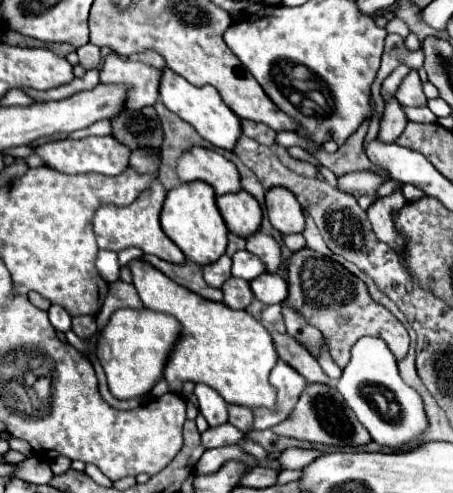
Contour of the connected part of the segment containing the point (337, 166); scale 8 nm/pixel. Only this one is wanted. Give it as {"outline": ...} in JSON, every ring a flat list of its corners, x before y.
{"outline":[[371,119,365,120,358,130,338,148,338,152,328,154,326,150,320,148,320,150,314,152,314,158,316,158,322,166,328,166,336,176,346,174,346,172,354,172,354,170,366,170,366,168,378,170,380,174,386,176,386,172,380,170,380,168,376,168,376,166,366,158,366,154,364,154,363,143,369,129,370,120]]}

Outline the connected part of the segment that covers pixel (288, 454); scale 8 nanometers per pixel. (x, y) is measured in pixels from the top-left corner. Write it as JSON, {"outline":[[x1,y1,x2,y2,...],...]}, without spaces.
{"outline":[[290,448,290,450,284,450,276,462,280,464,282,470,300,470,300,466,304,468,306,462,310,464,310,460,318,458,320,452,316,450,300,450,300,448]]}

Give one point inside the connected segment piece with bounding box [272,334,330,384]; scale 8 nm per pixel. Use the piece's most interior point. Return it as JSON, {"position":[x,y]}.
{"position":[287,348]}

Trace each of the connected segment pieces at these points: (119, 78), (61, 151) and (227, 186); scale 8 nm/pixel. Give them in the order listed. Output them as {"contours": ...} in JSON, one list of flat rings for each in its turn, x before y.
{"contours":[[[110,52,104,58,100,70,102,84,122,84,126,86,126,100,122,110,140,110,152,106,158,100,160,70,154,70,142,62,122,60,116,52]],[[88,136,82,140,56,140,40,146,36,154,42,156,46,166,52,166,60,172,66,174,86,174,86,172,100,172,106,176,116,176,126,170,128,158,130,158,130,148,122,146,114,136]],[[192,148,186,154,182,154,182,158,178,160,178,168,176,170,178,170,178,176,180,176,182,182,192,182,192,180,208,182,216,190,216,196,238,192,242,188,238,168,230,160,226,160,222,154,218,154,214,150,208,150,208,148]]]}

